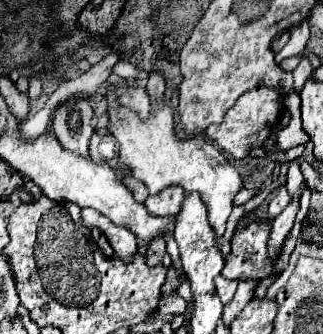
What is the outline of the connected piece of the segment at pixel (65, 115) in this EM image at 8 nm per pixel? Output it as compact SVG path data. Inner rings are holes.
M71 99L59 107L53 117L55 137L67 151L77 155L89 155L89 139L93 135L93 109L89 99Z

